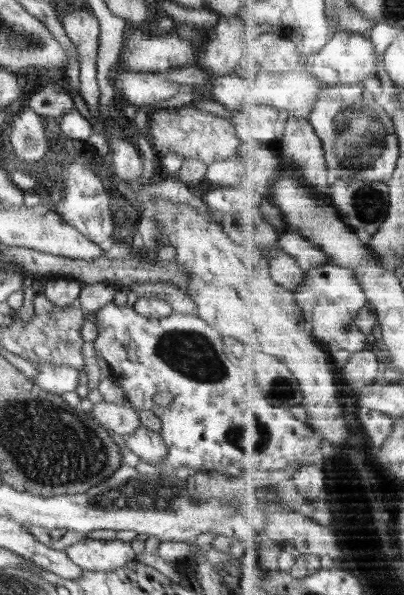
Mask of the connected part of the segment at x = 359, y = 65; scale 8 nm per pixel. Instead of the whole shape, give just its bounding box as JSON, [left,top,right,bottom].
[302,31,379,84]

